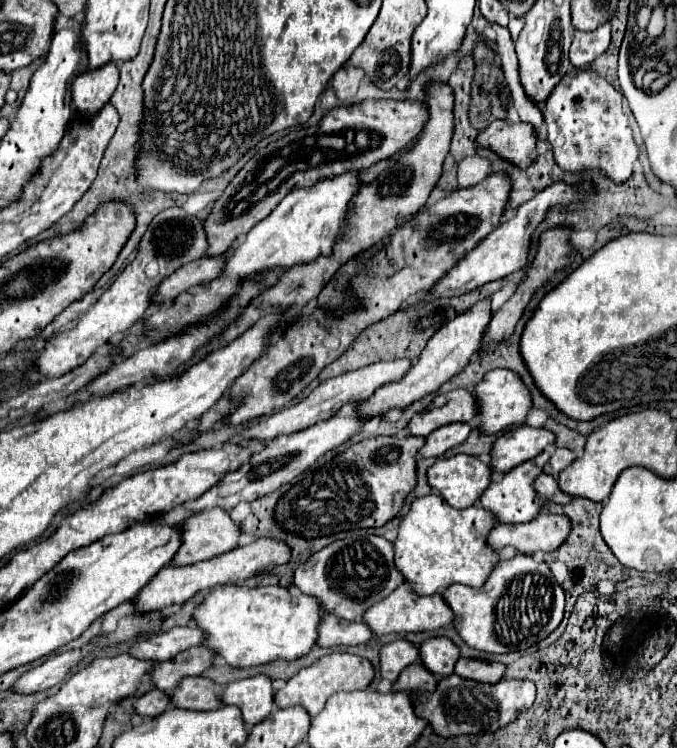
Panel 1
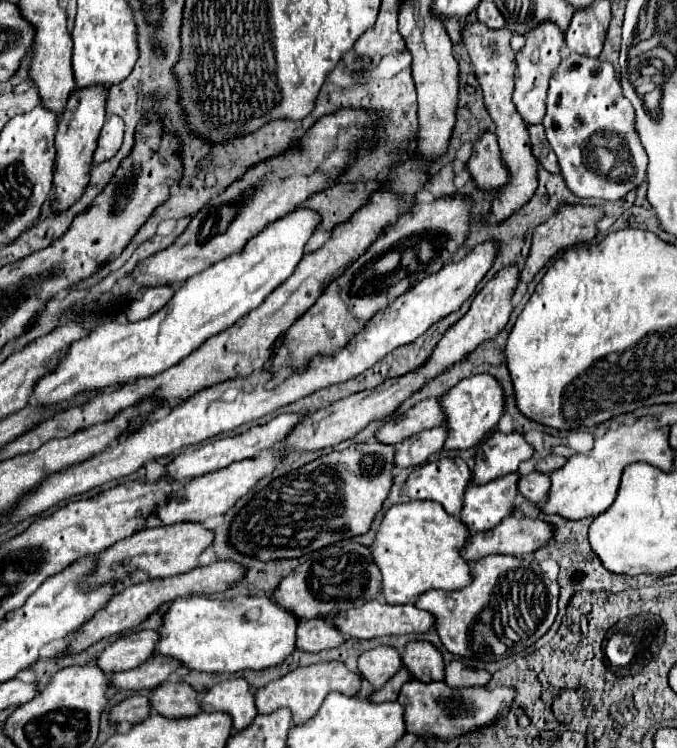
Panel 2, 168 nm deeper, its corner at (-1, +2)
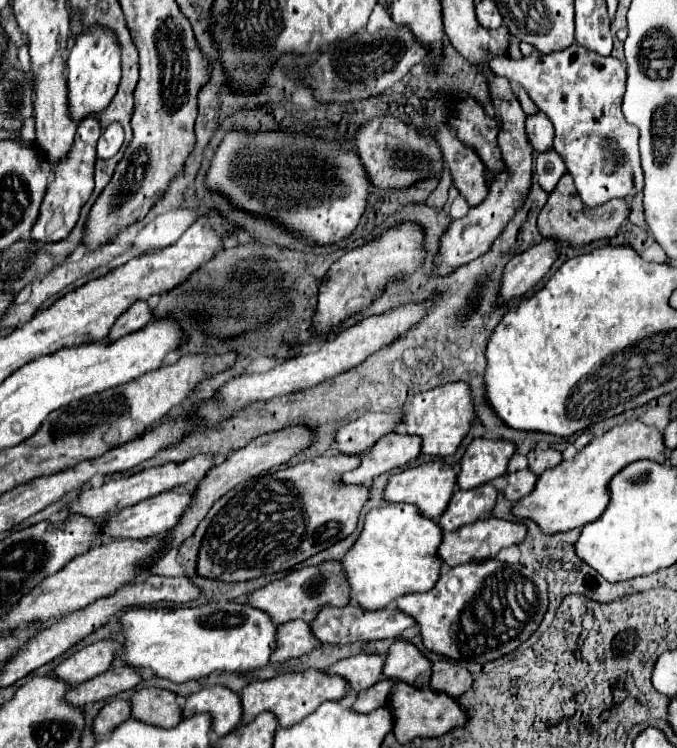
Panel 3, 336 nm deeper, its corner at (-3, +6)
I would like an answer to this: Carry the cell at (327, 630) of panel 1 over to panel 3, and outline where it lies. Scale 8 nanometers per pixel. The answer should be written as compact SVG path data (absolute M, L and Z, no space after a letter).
M296 619L296 621L288 621L278 627L276 653L272 655L272 663L274 661L280 663L292 657L302 657L320 645L320 641L312 637L312 629L308 629L308 625L310 623Z

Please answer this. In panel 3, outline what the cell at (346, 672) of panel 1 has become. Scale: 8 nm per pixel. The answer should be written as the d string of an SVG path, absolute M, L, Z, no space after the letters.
M306 669L300 673L284 673L274 679L254 681L242 689L242 707L244 707L244 723L254 721L254 717L262 711L272 711L280 719L280 727L292 727L300 723L304 717L316 711L316 707L328 699L342 699L348 691L348 681L344 677L328 675L326 671Z

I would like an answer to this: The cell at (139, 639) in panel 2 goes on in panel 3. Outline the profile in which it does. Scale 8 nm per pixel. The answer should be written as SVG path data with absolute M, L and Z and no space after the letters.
M98 641L94 645L88 645L80 651L76 651L72 657L64 659L52 675L68 681L70 685L78 685L82 681L88 681L90 677L102 675L108 671L114 661L112 661L112 649L116 649L116 641Z

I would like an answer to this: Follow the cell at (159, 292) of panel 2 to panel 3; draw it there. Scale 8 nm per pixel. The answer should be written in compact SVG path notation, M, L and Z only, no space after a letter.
M136 301L136 303L132 303L128 307L128 311L124 311L118 317L118 321L112 325L110 335L106 339L114 341L114 339L118 339L122 335L128 335L128 333L134 333L134 331L142 329L148 321L152 321L152 317L154 317L152 313L154 313L154 309L148 305L148 301Z

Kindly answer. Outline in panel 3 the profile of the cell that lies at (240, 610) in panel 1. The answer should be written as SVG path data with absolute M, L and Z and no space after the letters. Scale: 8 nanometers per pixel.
M210 601L198 607L160 607L160 609L130 609L120 617L124 625L124 651L120 659L136 669L152 669L158 677L166 677L174 683L184 683L188 679L200 679L214 671L236 671L246 673L268 665L272 653L276 651L276 625L262 611L248 603L234 601Z

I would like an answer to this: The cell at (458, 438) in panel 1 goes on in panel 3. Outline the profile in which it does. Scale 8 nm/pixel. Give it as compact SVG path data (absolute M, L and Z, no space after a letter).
M390 433L382 437L372 451L364 453L358 469L346 473L344 483L372 483L378 475L396 467L404 467L420 457L420 437L408 437L402 433Z

